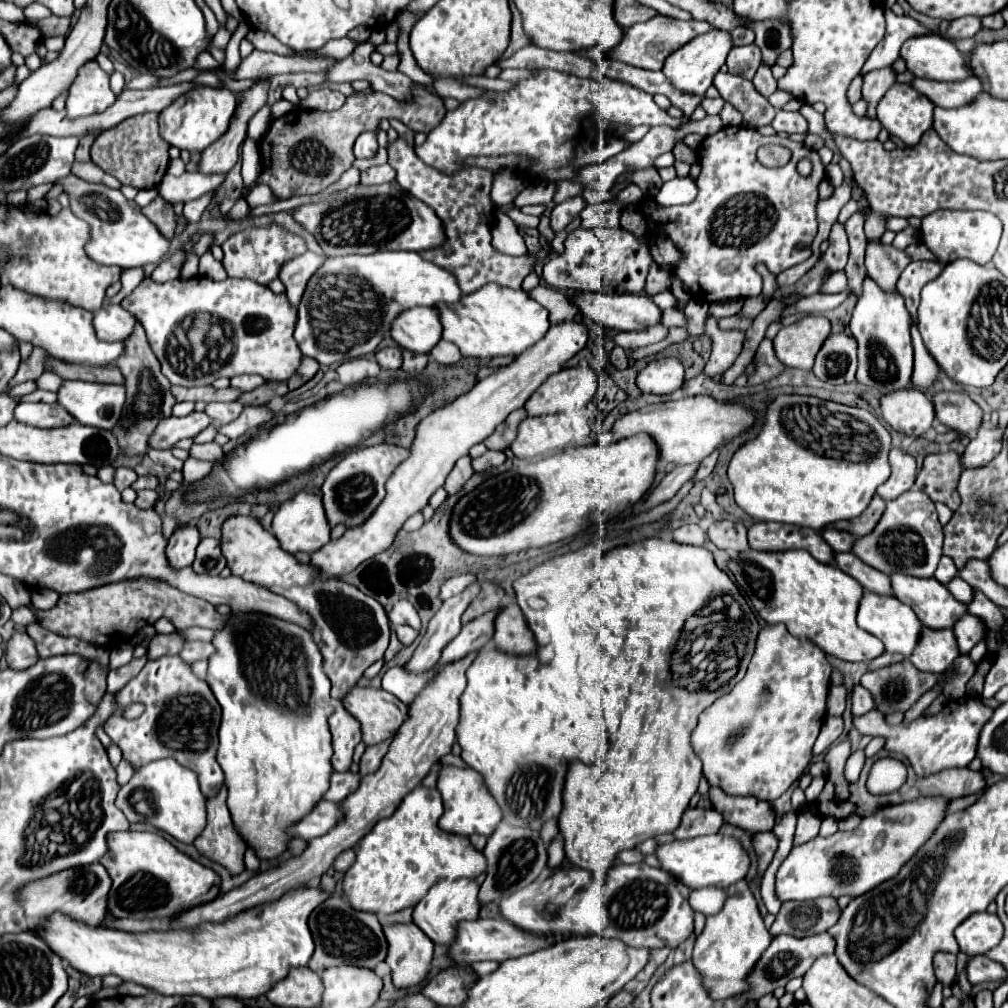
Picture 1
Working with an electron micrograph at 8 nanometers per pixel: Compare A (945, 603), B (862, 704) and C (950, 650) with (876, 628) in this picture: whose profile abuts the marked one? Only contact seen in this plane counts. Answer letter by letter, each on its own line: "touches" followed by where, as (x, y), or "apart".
A: touches (911, 608)
B: apart
C: touches (917, 643)

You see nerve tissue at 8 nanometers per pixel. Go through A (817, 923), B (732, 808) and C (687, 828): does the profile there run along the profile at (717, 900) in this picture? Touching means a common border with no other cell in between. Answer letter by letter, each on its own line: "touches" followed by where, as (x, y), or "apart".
A: apart
B: apart
C: apart

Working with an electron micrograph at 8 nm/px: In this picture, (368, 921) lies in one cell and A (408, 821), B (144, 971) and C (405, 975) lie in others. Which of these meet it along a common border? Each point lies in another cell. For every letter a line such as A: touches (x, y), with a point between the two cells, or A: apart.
A: touches (356, 908)
B: touches (310, 930)
C: touches (386, 941)

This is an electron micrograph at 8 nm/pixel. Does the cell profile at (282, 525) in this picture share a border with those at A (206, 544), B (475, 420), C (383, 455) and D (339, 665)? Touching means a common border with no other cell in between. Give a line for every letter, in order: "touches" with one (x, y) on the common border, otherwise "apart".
A: apart
B: touches (321, 547)
C: touches (324, 509)
D: touches (279, 543)

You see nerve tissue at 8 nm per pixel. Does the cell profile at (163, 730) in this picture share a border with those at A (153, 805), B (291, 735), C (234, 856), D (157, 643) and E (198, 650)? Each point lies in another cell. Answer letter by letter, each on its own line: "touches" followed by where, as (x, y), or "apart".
A: touches (179, 764)
B: touches (217, 729)
C: touches (217, 791)
D: touches (163, 655)
E: touches (183, 659)

